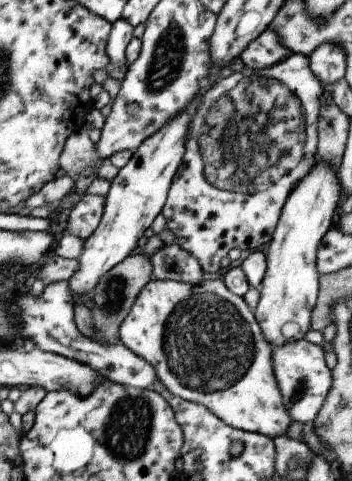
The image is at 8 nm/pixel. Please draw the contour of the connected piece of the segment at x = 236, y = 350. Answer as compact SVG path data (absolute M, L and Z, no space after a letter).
M151 279L151 282L141 290L135 299L135 304L131 306L131 312L127 314L127 318L123 320L123 324L119 326L119 342L123 343L129 350L132 350L137 356L146 360L155 368L155 374L157 378L165 385L167 390L171 391L171 394L206 406L211 412L217 415L219 420L223 420L229 426L233 428L244 430L252 433L261 433L263 436L269 436L269 438L277 438L277 436L283 436L286 434L287 428L291 426L291 416L287 412L287 408L283 404L283 396L279 386L277 386L277 380L273 374L272 365L272 349L273 346L269 345L269 342L265 340L263 332L254 316L254 312L249 309L249 306L245 303L245 299L237 294L233 294L225 283L221 279L215 280L202 280L199 284L191 284L179 281L164 281Z

